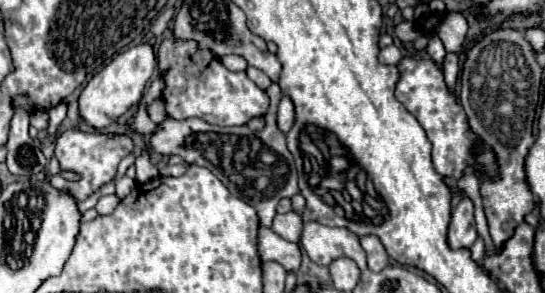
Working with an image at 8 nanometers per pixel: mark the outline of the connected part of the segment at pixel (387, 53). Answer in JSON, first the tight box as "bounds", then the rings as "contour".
{"bounds":[378,46,402,64],"contour":[[[396,46],[382,48],[382,50],[380,50],[380,56],[378,56],[378,60],[380,60],[382,64],[398,64],[400,58],[402,58],[402,52],[400,52]]]}

